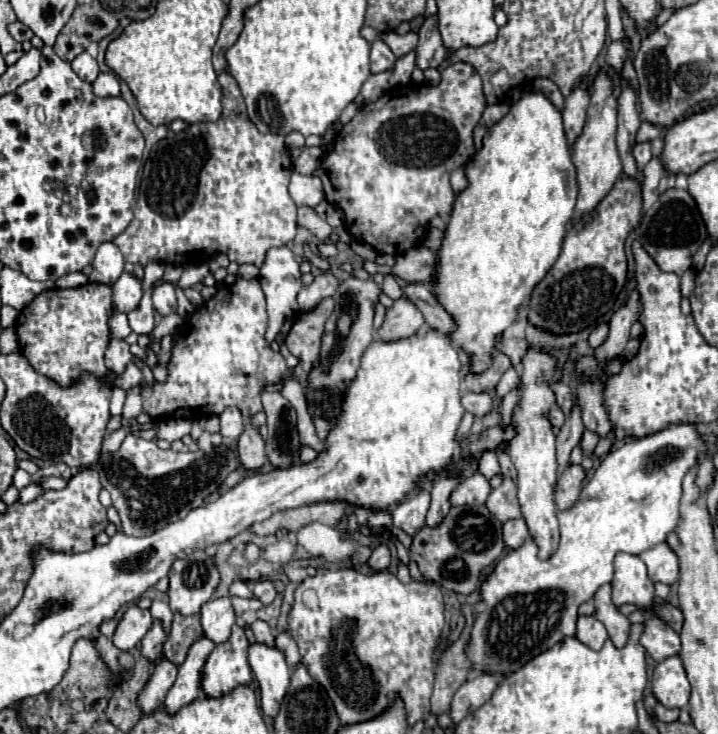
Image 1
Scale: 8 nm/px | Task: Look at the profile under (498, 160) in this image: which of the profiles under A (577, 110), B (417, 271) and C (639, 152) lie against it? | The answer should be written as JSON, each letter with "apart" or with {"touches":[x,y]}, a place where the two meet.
{"A":{"touches":[563,128]},"B":{"touches":[436,261]},"C":"apart"}

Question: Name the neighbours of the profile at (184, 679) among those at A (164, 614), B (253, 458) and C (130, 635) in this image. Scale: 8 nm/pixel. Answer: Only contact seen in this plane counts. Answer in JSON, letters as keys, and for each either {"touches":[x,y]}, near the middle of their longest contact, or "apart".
{"A":"apart","B":"apart","C":"apart"}

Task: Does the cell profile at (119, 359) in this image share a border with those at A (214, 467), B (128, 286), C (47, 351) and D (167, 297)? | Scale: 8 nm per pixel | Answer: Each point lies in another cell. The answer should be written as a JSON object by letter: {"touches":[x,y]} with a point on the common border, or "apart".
{"A":"apart","B":"apart","C":{"touches":[104,359]},"D":"apart"}

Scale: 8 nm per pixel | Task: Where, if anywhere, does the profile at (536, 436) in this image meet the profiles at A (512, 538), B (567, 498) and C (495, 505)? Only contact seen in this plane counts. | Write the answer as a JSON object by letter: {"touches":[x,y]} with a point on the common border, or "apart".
{"A":{"touches":[526,524]},"B":{"touches":[553,494]},"C":{"touches":[517,498]}}

